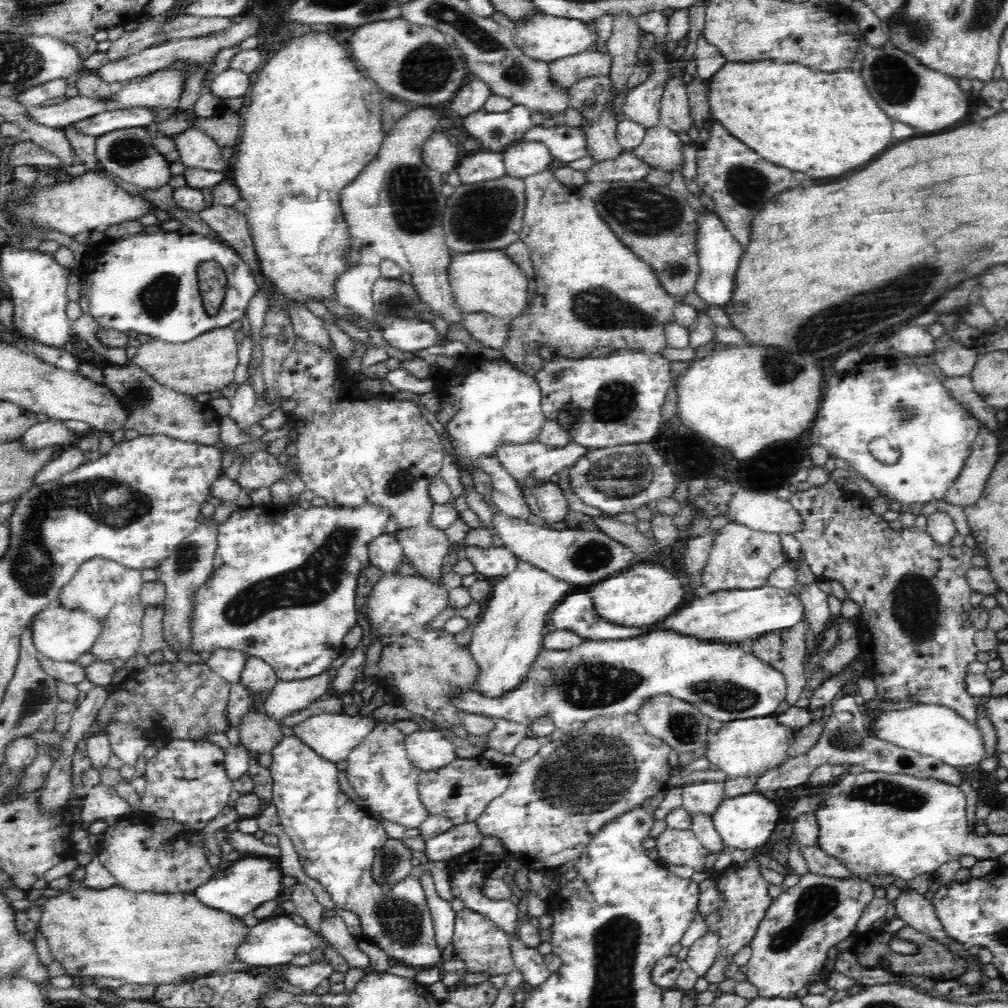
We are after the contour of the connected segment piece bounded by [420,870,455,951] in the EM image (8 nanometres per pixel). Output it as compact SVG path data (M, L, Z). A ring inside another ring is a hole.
M426 870L420 878L430 909L430 916L435 928L435 941L440 945L440 951L443 951L449 943L452 943L454 913L451 902L441 899L435 891L434 883L430 872Z

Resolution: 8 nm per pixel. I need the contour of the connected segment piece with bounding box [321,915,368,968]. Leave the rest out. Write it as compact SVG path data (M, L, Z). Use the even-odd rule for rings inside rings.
M337 915L325 918L321 924L323 937L338 951L349 968L368 965L363 952L357 947L358 937L348 932L346 923Z

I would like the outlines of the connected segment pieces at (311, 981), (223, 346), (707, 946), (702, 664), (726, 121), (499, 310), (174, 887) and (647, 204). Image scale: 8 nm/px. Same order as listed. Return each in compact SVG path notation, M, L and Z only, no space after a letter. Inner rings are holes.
M321 960L320 962L311 962L302 968L289 964L283 973L286 982L311 992L334 971L332 963Z
M228 326L213 328L208 332L200 332L196 338L184 344L170 344L166 340L152 338L137 348L132 362L136 362L160 384L170 386L174 392L193 397L202 392L211 393L214 390L221 390L223 386L234 380L238 364L235 332Z
M710 931L690 947L685 962L687 968L694 972L698 978L704 978L712 970L712 966L716 962L717 946L717 936Z
M666 628L652 630L650 634L642 636L621 637L620 640L589 641L571 652L543 649L526 682L516 692L500 700L488 700L472 690L460 687L452 687L445 699L456 711L484 714L493 719L510 720L528 726L536 716L548 712L554 727L566 731L574 720L584 723L598 714L636 712L643 698L658 693L668 693L688 701L702 715L722 724L732 720L760 719L775 715L776 708L784 702L787 695L787 680L781 668L763 662L753 652L744 652L741 643L707 640L674 628Z
M776 59L757 60L754 62L732 62L728 61L724 64L724 68L721 68L712 79L708 81L710 86L710 100L712 120L720 120L721 124L724 124L734 136L738 136L742 142L746 142L750 148L754 148L760 156L764 156L766 160L774 162L774 164L780 164L780 166L786 166L790 170L796 170L796 172L802 172L810 178L834 178L834 176L842 176L842 174L848 174L860 166L866 166L868 162L872 162L874 158L878 158L884 150L888 150L896 140L894 140L894 120L890 116L886 116L876 100L868 94L866 90L867 86L864 79L861 77L861 73L852 70L849 66L846 68L836 69L835 71L828 72L824 69L813 69L805 64L788 64L788 62L776 62Z
M502 250L455 253L448 274L455 303L466 315L485 314L509 321L526 308L528 282Z
M137 810L133 815L116 820L103 832L95 854L120 886L134 892L188 895L215 875L210 866L212 850L208 850L206 836L201 828Z
M643 178L631 181L584 183L579 186L579 195L587 198L596 209L598 216L606 226L620 238L620 242L643 260L658 279L658 284L669 295L685 296L694 288L698 270L695 253L696 224L693 222L694 209L679 192L674 192L668 185L654 186Z

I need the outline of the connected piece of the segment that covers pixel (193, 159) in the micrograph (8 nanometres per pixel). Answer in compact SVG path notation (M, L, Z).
M194 127L172 136L180 163L185 169L216 170L222 172L229 164L221 155L221 148Z

